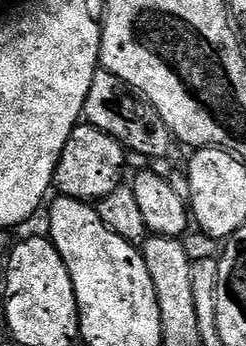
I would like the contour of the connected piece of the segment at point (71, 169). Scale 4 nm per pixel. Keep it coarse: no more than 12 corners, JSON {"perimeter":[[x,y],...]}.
{"perimeter":[[80,122],[55,167],[58,195],[94,205],[124,183],[129,153]]}

